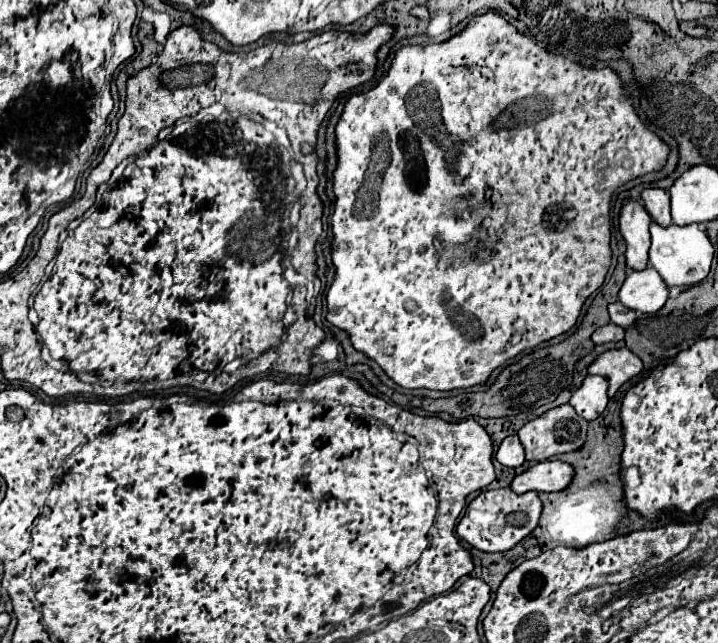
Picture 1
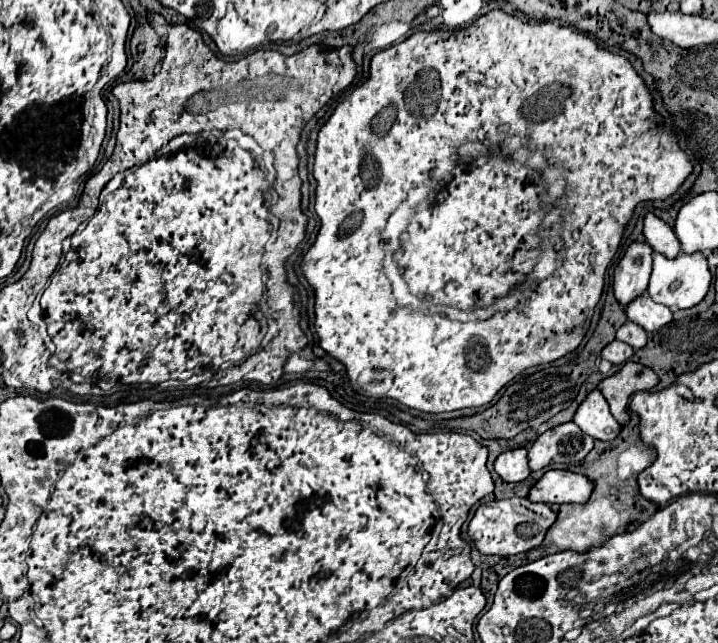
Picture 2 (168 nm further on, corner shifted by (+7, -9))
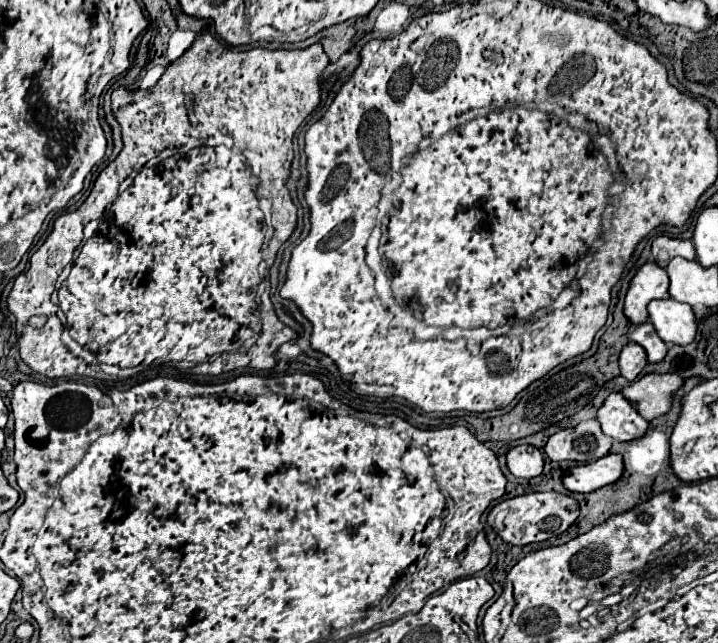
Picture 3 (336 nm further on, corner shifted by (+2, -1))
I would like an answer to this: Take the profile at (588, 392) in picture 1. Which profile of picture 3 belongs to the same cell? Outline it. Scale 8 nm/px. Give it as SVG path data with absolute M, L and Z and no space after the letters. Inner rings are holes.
M612 393L604 401L604 405L598 409L598 421L606 435L622 443L644 437L650 427L650 423L640 417L634 405L630 405L626 397L620 397L620 393Z

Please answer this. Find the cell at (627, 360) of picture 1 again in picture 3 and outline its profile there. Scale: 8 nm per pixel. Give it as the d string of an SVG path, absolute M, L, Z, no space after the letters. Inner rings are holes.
M650 373L640 381L634 381L630 387L622 391L626 399L630 399L642 417L648 421L662 417L672 407L674 393L684 385L684 379L676 373Z

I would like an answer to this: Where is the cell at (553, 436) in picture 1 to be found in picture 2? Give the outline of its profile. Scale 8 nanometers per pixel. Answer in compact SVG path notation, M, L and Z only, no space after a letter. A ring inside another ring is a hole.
M573 421L561 423L539 435L527 449L529 469L537 471L549 463L579 463L593 449L593 437L581 433Z

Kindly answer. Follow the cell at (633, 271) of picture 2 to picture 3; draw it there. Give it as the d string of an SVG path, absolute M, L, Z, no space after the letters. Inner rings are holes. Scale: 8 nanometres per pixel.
M646 263L644 267L640 267L630 283L624 303L624 313L628 321L632 325L646 323L646 305L654 299L670 299L668 285L670 279L666 277L666 271L660 269L656 263Z

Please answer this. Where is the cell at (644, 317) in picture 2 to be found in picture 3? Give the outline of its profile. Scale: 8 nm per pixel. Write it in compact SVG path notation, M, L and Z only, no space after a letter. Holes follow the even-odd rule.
M662 299L652 301L648 305L648 313L658 337L664 343L690 345L696 339L698 321L690 305L674 299Z

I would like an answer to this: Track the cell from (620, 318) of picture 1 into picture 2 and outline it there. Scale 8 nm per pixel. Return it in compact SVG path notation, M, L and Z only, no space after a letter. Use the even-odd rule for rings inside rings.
M623 323L619 329L617 329L617 339L621 339L623 343L631 345L633 349L641 349L645 347L645 341L647 341L647 333L635 325L635 323Z

